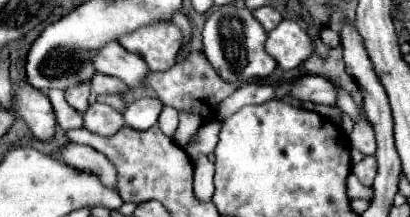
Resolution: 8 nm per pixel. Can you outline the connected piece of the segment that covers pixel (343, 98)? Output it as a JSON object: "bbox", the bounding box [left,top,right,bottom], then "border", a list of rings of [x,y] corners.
{"bbox":[336,88,358,120],"border":[[[338,88],[338,100],[336,100],[336,106],[342,110],[342,112],[346,112],[346,114],[350,114],[350,118],[352,120],[356,120],[356,116],[358,116],[358,108],[356,108],[356,104],[352,102],[352,96],[346,92],[346,90],[342,90],[342,88]]]}

